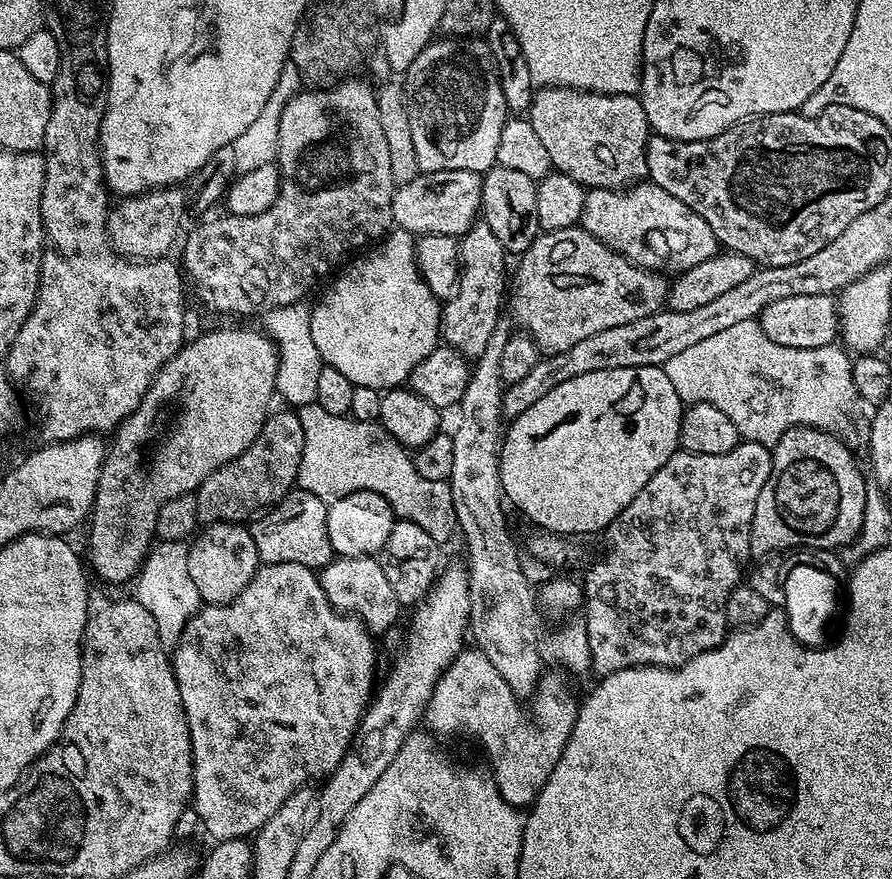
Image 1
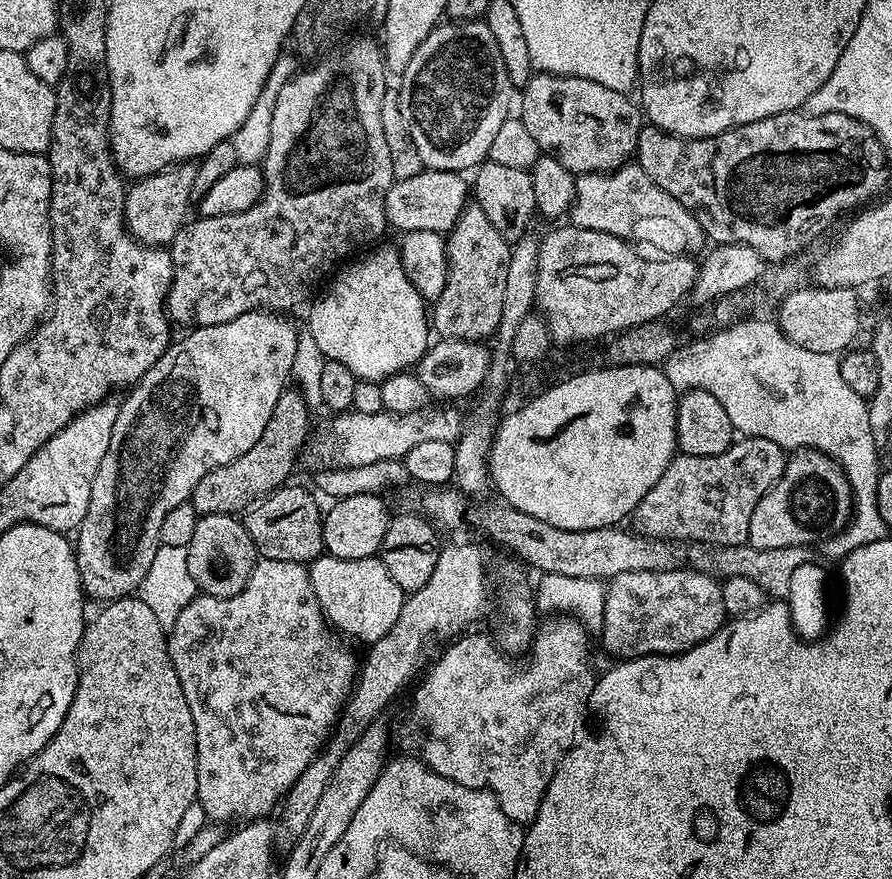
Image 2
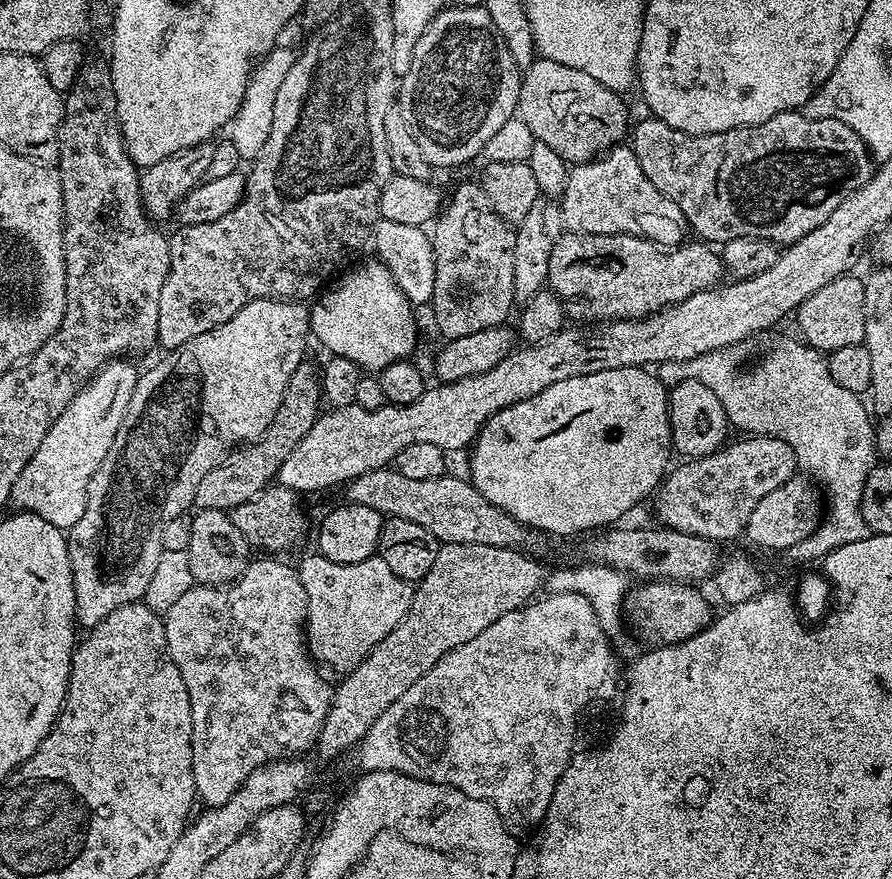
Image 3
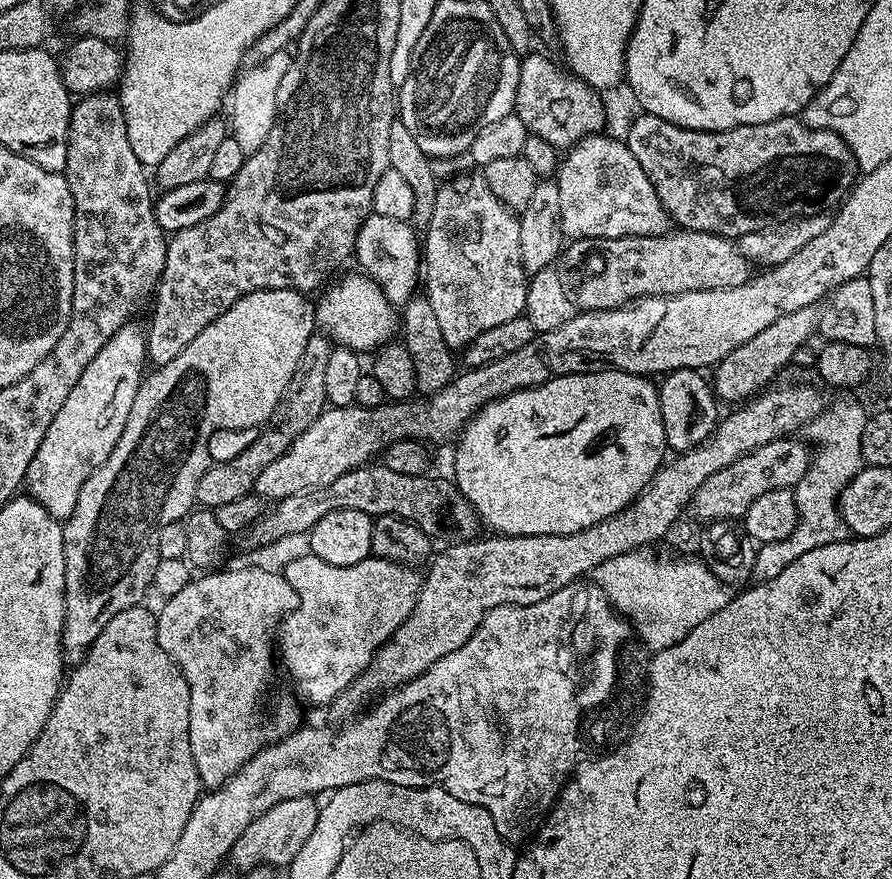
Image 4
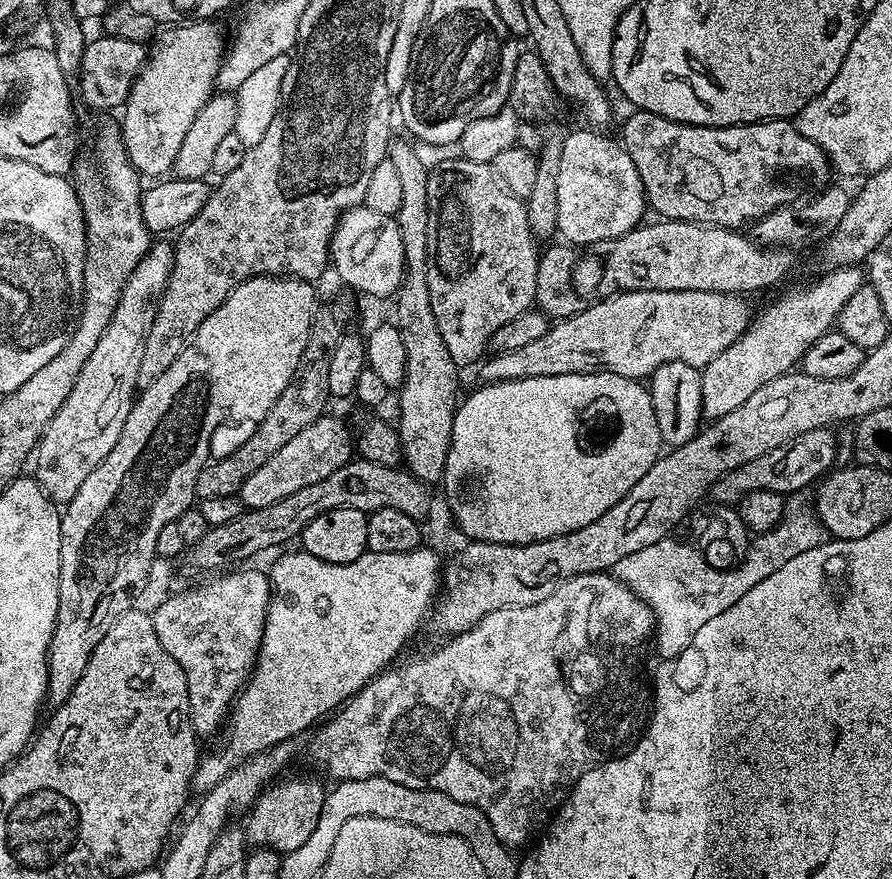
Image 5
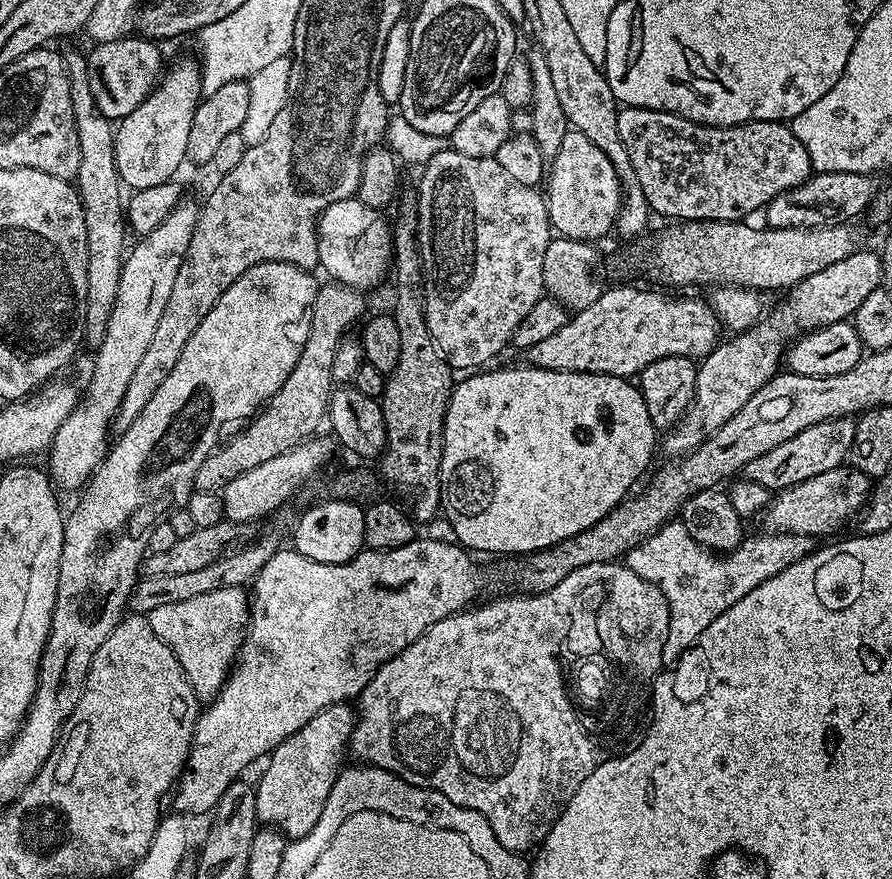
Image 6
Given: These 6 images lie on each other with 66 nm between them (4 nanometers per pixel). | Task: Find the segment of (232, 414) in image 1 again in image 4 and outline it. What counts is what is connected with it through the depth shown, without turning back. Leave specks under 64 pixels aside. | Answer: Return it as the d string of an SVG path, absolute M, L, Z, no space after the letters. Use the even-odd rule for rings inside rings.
M267 288L246 294L230 306L194 342L190 342L170 362L153 367L141 379L130 418L122 426L118 446L110 450L110 458L94 468L78 494L74 510L63 521L66 586L64 587L63 656L69 665L79 664L88 647L102 634L106 622L122 610L130 610L153 587L155 571L161 562L158 554L158 533L162 526L184 520L196 504L196 487L202 474L213 463L208 443L215 432L225 428L240 432L243 428L259 429L274 414L298 362L306 342L317 331L316 304L305 293L293 288Z

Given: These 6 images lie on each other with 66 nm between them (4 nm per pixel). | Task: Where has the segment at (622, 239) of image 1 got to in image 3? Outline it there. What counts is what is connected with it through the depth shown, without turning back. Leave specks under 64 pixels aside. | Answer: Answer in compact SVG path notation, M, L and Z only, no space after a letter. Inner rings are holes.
M630 146L609 148L597 159L571 165L564 194L558 203L564 227L570 232L587 236L639 236L643 230L647 239L661 246L675 246L686 240L682 210L678 210L678 206L674 206L674 202L670 202L646 174L642 174L642 166L638 166L638 158Z

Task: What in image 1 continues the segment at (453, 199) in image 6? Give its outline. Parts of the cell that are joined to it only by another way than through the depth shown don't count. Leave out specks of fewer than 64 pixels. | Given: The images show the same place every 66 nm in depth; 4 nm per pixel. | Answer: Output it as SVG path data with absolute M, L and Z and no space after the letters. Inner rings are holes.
M483 222L472 225L470 231L459 241L460 275L456 290L442 304L442 340L449 348L456 348L463 356L480 357L490 343L494 326L502 319L500 307L505 307L504 259L506 253L494 230Z

